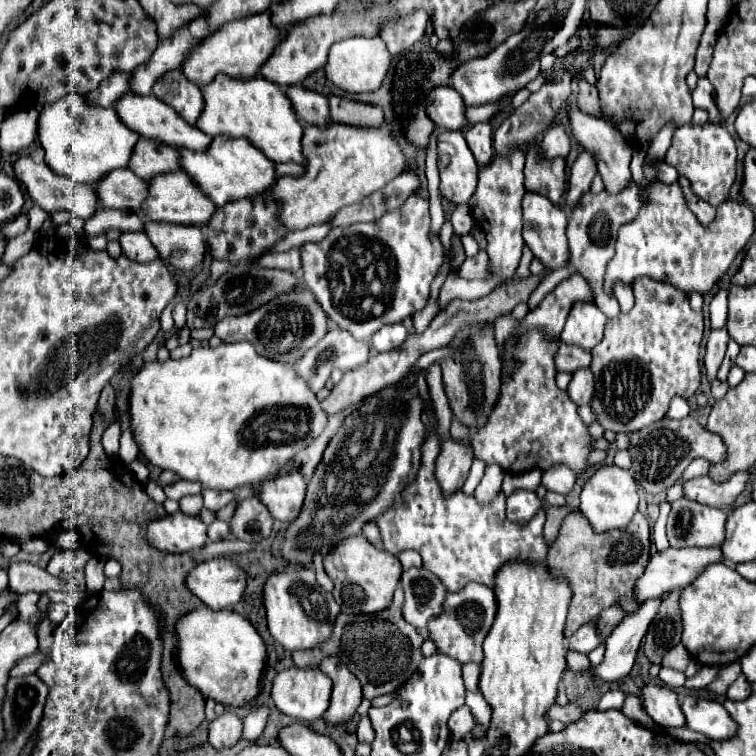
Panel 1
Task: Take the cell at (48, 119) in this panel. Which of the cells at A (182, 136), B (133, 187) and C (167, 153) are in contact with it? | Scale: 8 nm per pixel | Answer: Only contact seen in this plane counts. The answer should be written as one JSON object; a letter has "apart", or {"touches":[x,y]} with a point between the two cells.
{"A":{"touches":[124,122]},"B":{"touches":[108,172]},"C":{"touches":[132,150]}}

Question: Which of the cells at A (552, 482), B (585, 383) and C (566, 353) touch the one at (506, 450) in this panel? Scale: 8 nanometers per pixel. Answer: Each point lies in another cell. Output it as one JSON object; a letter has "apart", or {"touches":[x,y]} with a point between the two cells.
{"A":{"touches":[564,465]},"B":{"touches":[571,399]},"C":{"touches":[555,357]}}

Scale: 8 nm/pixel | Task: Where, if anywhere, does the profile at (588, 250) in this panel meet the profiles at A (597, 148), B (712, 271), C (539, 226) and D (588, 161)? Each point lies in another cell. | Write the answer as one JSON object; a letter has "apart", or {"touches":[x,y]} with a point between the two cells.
{"A":{"touches":[618,192]},"B":{"touches":[616,238]},"C":{"touches":[567,240]},"D":{"touches":[577,201]}}

